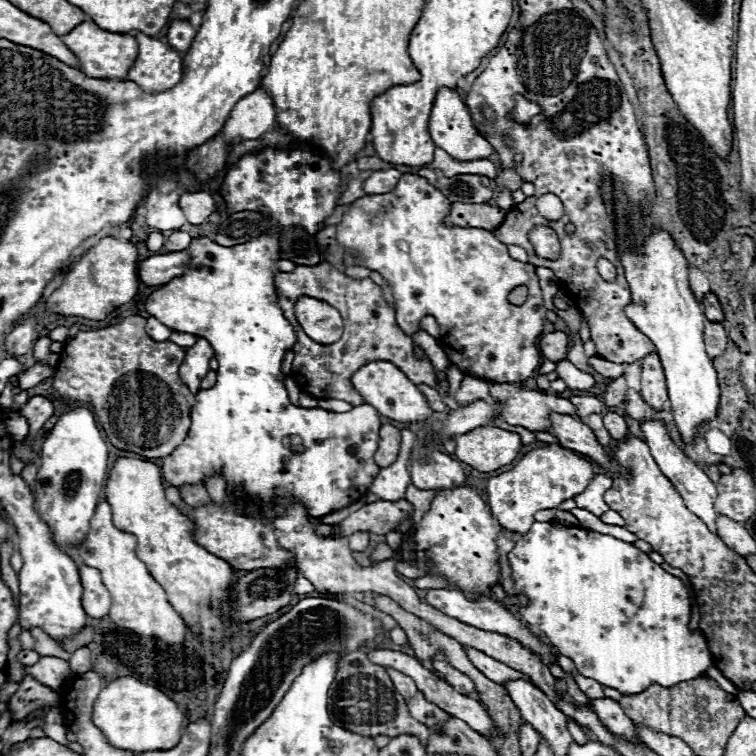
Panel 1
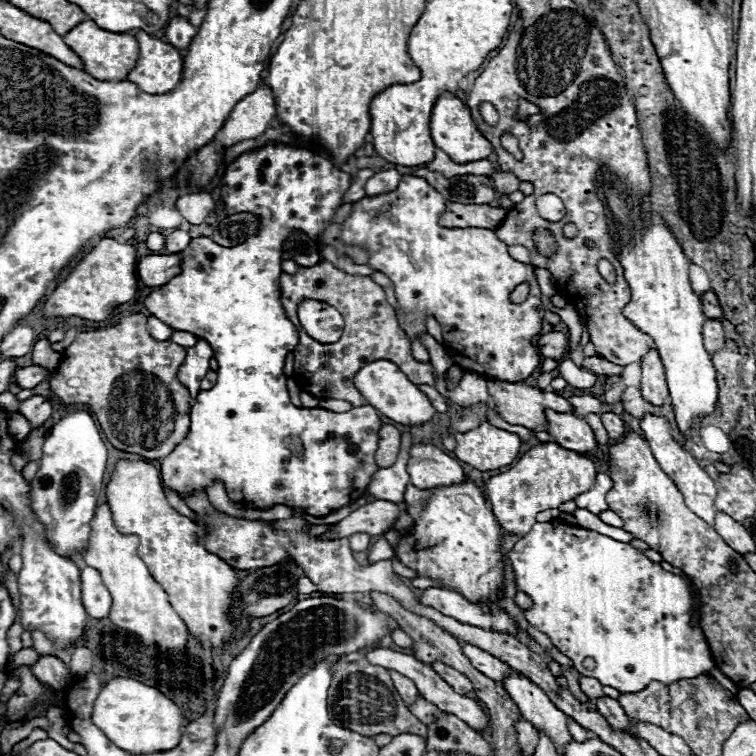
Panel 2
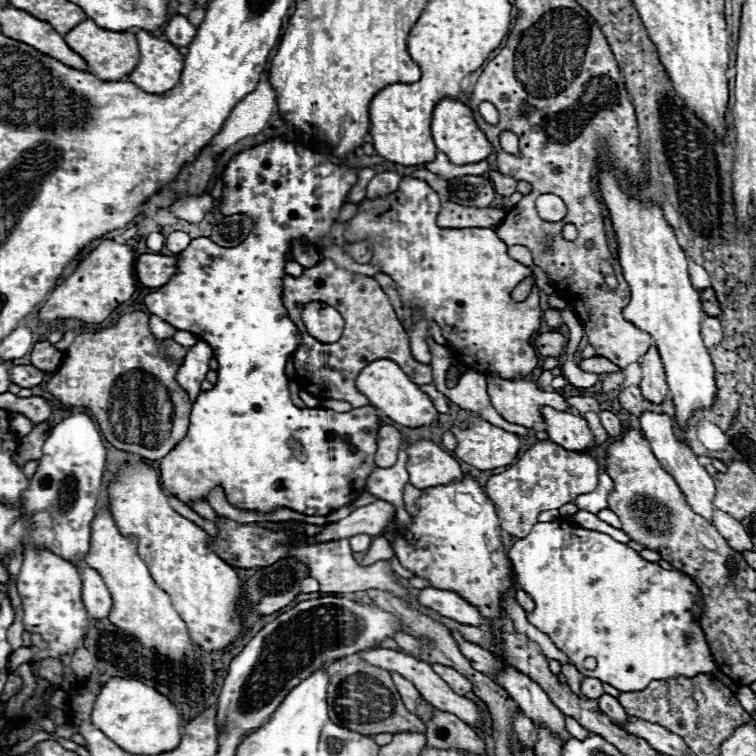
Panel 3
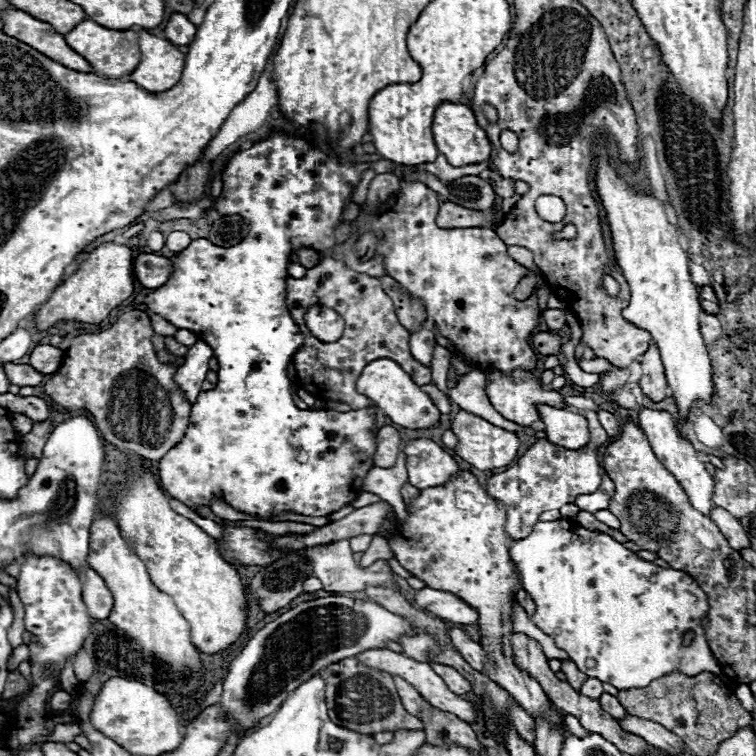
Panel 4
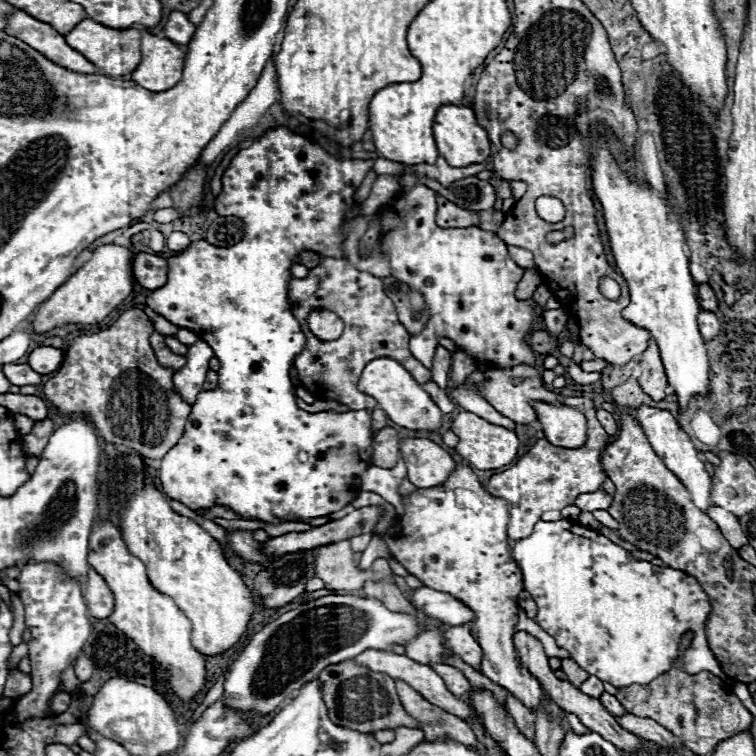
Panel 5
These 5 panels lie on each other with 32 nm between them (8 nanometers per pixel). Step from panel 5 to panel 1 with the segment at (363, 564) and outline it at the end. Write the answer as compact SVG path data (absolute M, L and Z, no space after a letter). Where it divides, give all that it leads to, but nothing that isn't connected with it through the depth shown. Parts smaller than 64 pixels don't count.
M380 542L380 544L374 548L374 552L372 552L372 560L376 560L376 562L388 560L388 558L392 558L392 556L394 556L394 550L392 550L386 542Z

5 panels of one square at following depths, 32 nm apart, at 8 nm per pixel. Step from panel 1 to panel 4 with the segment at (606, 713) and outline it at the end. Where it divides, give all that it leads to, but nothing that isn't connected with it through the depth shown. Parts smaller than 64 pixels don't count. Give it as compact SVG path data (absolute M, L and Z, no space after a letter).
M602 694L600 696L600 704L602 704L602 708L608 712L608 714L612 714L616 720L620 720L620 718L624 718L626 716L626 710L624 710L624 706L616 700L616 696L612 696L612 694Z

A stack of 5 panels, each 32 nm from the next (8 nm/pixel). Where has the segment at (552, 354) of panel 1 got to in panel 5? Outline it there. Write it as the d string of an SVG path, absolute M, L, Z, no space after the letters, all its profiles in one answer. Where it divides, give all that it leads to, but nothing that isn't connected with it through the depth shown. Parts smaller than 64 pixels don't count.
M534 330L528 334L528 344L534 352L540 352L540 354L546 354L546 352L552 352L556 346L558 346L558 338L550 336L548 332L544 330Z

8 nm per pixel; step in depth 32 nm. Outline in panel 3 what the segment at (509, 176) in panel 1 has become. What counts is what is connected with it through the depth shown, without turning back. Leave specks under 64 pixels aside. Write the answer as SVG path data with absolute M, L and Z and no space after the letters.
M489 171L482 176L491 179L494 182L495 191L503 197L509 197L516 192L518 181L511 176L501 175L498 171Z

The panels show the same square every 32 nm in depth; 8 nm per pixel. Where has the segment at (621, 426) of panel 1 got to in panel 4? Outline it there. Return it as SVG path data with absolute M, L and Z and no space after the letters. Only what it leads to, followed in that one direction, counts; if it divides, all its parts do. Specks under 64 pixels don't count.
M598 410L598 420L604 426L604 430L608 432L608 436L616 436L620 432L620 424L618 424L614 414L610 414L606 410Z

